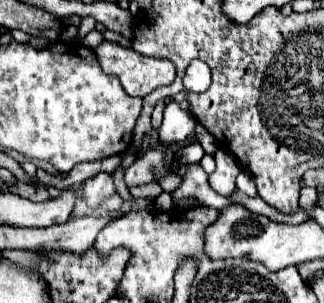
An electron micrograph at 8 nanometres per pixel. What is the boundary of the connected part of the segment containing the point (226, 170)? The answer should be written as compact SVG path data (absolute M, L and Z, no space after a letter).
M217 150L213 154L217 168L215 172L209 176L209 186L223 196L229 196L235 190L235 178L241 172L241 166L237 162L237 158L233 158L231 154L227 154L225 150Z

